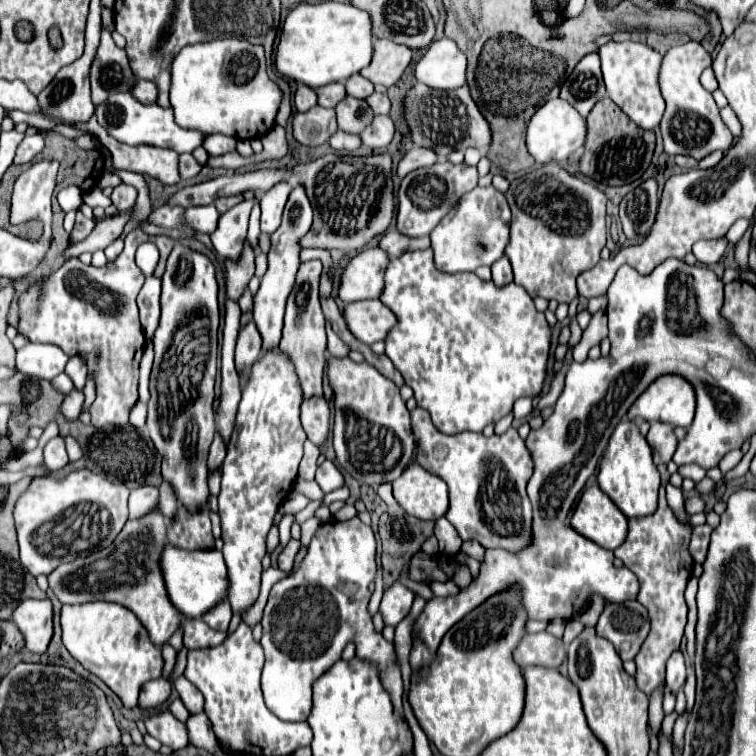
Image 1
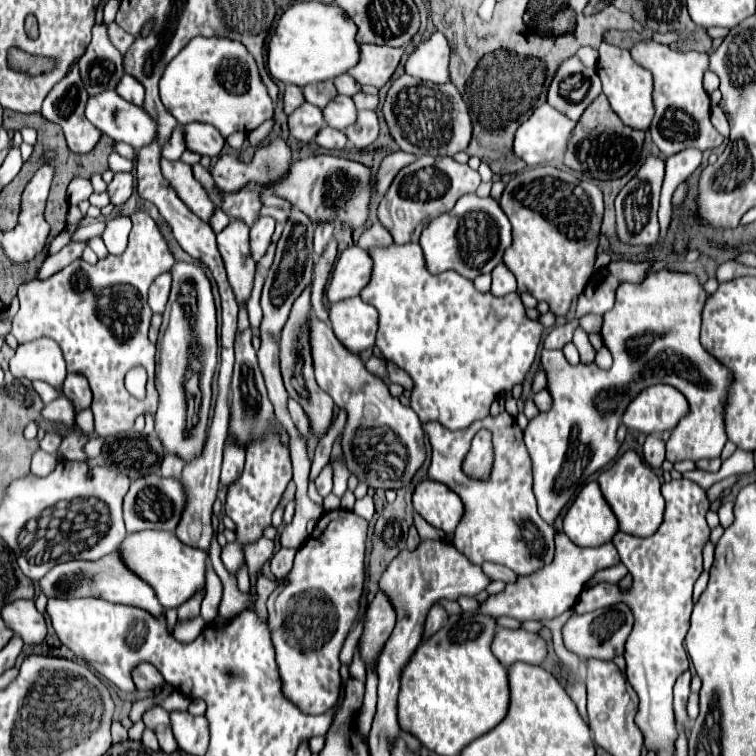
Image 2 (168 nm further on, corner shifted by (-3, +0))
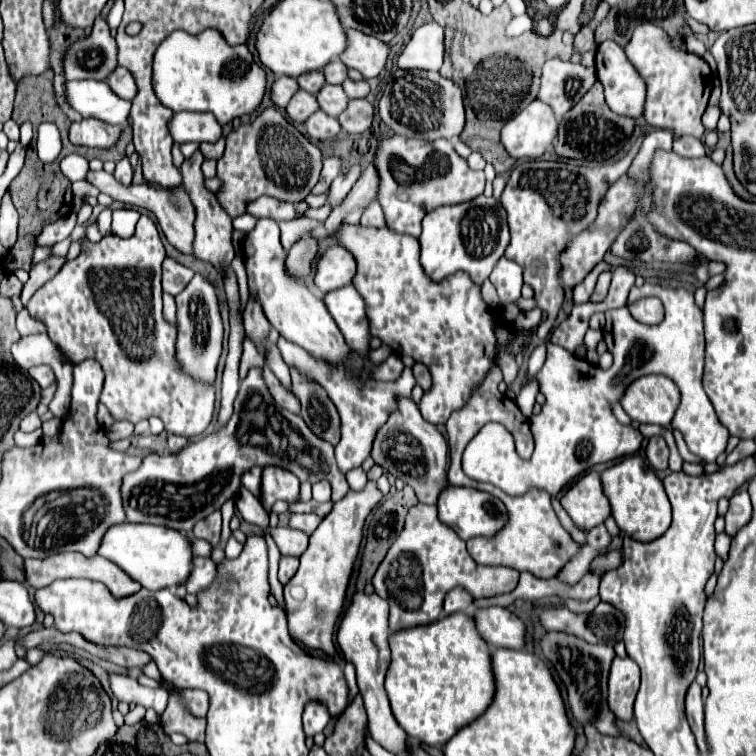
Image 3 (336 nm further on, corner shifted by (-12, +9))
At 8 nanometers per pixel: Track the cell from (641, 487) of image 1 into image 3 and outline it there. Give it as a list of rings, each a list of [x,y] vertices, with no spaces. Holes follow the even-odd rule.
[[[630,456],[630,458],[624,458],[620,464],[606,468],[602,472],[602,488],[604,488],[604,494],[610,502],[612,516],[616,520],[618,528],[626,536],[630,536],[638,542],[652,542],[668,530],[670,516],[672,516],[670,502],[666,498],[666,492],[664,492],[660,478],[646,464],[644,458]]]

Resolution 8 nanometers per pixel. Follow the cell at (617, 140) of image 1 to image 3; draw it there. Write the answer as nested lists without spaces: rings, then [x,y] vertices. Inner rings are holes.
[[[596,82],[584,94],[584,98],[580,98],[580,102],[576,106],[572,106],[572,110],[568,110],[568,114],[564,114],[560,118],[554,150],[562,158],[606,160],[606,158],[614,156],[618,150],[622,150],[626,146],[626,142],[632,138],[632,130],[634,130],[634,120],[626,118],[626,116],[620,116],[620,114],[614,114],[606,106],[602,84]]]

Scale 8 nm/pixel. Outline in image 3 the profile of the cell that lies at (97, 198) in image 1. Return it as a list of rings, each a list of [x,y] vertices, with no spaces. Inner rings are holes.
[[[88,170],[86,174],[86,180],[100,188],[100,192],[106,192],[110,194],[114,200],[120,200],[124,204],[132,204],[132,206],[140,206],[148,212],[152,212],[166,236],[166,240],[182,254],[192,254],[192,242],[194,242],[194,220],[196,220],[196,210],[192,208],[192,200],[188,198],[188,192],[184,190],[184,184],[176,186],[176,190],[162,190],[162,188],[154,188],[152,184],[144,182],[144,184],[130,184],[130,186],[122,186],[112,174],[106,174],[104,170]]]

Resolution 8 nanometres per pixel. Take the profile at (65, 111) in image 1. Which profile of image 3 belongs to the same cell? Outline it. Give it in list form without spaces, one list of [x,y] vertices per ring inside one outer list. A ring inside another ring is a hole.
[[[82,120],[70,126],[70,142],[76,146],[88,146],[88,148],[108,150],[116,146],[120,134],[122,134],[120,126],[112,126],[100,120]]]

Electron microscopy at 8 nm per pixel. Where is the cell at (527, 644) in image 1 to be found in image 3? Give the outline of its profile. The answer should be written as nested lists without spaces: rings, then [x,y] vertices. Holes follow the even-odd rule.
[[[502,606],[478,608],[472,620],[476,622],[478,634],[488,642],[488,646],[512,650],[524,648],[524,624],[508,608]]]

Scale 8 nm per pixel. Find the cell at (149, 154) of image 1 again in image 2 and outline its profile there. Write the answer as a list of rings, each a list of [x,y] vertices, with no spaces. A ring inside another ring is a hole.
[[[161,159],[161,171],[163,177],[167,177],[171,187],[175,189],[175,193],[179,195],[179,199],[203,221],[209,221],[211,213],[215,211],[215,205],[209,201],[207,191],[201,187],[201,183],[195,181],[191,165],[183,163],[181,159],[179,161]]]

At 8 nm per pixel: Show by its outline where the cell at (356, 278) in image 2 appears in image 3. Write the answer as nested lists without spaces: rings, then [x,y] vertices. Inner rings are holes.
[[[330,246],[316,262],[314,284],[322,294],[326,294],[330,290],[350,284],[354,274],[356,260],[352,258],[352,254],[348,254],[348,250],[342,246]]]

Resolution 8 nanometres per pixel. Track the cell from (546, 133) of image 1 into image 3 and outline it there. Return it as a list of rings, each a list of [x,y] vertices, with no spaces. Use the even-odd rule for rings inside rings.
[[[534,100],[504,124],[500,130],[500,142],[516,160],[540,158],[544,152],[552,150],[556,142],[556,128],[558,122],[550,106]]]

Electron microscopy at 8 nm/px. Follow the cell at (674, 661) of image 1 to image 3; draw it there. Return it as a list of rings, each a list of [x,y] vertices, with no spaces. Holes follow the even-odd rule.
[[[694,682],[688,688],[686,696],[686,716],[690,722],[690,728],[696,736],[696,744],[702,754],[708,754],[708,744],[706,744],[706,732],[704,732],[704,702],[702,702],[702,688],[698,682]]]

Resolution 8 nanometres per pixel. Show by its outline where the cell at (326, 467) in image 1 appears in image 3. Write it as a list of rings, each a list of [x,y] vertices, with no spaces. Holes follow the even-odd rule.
[[[328,482],[312,484],[312,498],[316,502],[328,502],[330,500],[330,484]]]

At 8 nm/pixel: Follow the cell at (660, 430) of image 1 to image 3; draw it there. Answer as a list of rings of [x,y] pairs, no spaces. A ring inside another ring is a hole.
[[[652,436],[646,446],[646,460],[656,470],[662,472],[668,468],[668,446],[662,436]]]

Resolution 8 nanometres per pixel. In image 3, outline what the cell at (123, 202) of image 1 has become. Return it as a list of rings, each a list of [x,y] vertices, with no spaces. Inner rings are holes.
[[[122,158],[122,160],[116,164],[114,178],[116,178],[118,182],[122,182],[124,186],[132,184],[132,168],[130,168],[130,160],[128,160],[128,158]]]

